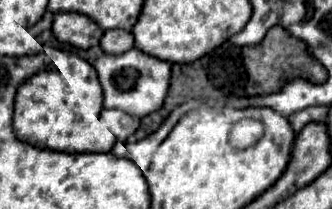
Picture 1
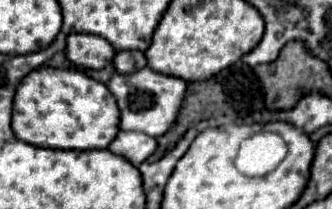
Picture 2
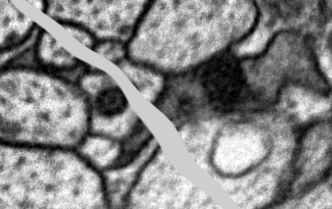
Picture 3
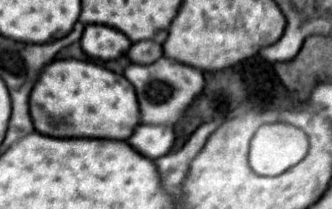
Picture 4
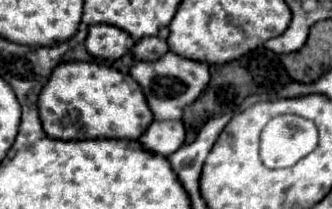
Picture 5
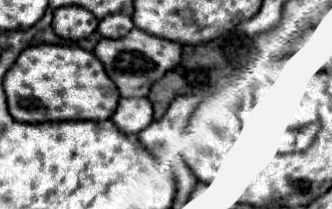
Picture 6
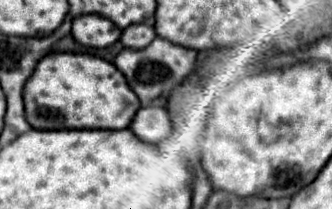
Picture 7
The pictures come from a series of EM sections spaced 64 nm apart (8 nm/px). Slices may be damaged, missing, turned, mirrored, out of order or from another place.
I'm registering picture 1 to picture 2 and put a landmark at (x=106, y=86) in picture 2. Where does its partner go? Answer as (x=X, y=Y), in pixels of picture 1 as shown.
(x=93, y=64)

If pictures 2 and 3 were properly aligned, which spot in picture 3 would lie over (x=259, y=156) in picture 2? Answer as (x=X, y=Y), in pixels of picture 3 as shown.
(x=236, y=153)

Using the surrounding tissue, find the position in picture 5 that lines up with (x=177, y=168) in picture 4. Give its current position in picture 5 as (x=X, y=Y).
(x=188, y=166)

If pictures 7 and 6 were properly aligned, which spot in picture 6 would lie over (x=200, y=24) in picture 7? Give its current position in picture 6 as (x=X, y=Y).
(x=186, y=17)

